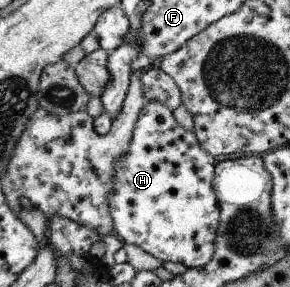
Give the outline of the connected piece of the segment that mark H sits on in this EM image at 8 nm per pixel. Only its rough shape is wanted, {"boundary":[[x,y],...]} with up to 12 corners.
{"boundary":[[145,101],[112,166],[113,233],[186,269],[212,258],[214,158]]}

